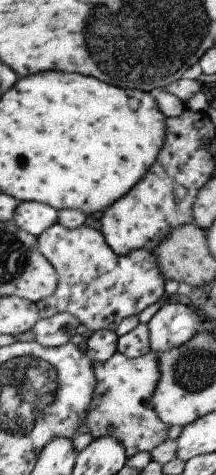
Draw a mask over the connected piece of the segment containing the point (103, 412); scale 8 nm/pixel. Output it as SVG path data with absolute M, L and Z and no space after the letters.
M115 352L107 361L92 362L95 387L89 413L85 415L85 427L92 439L115 438L124 447L127 459L135 453L149 453L154 447L167 439L169 425L157 417L153 411L153 391L159 381L157 355L147 352L145 355L128 358Z

